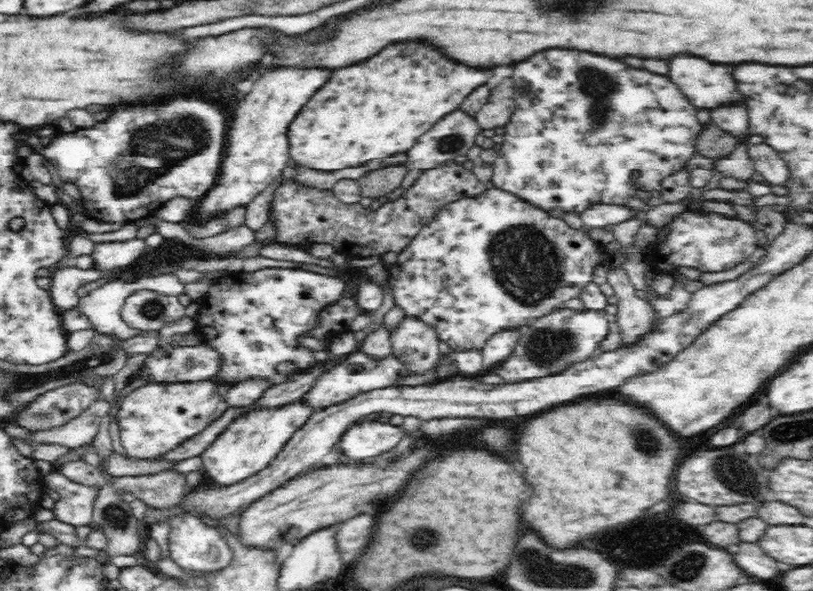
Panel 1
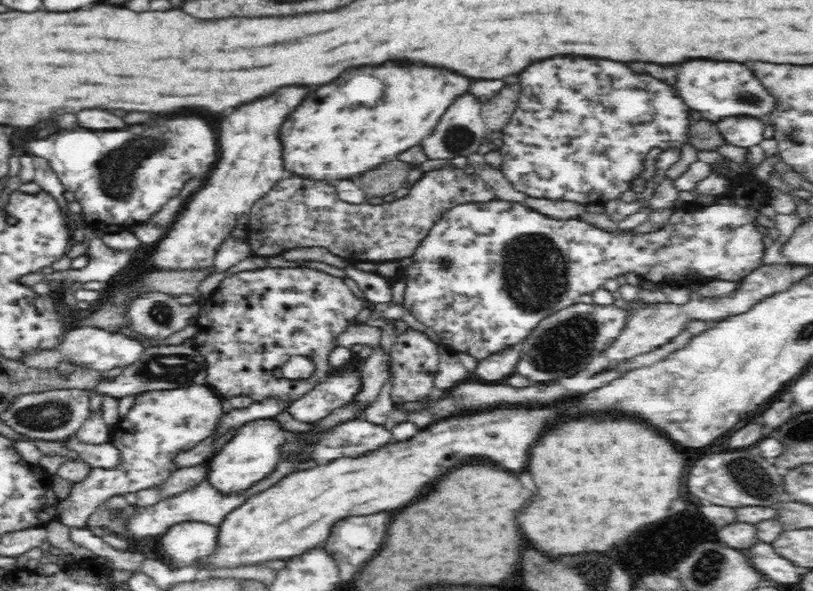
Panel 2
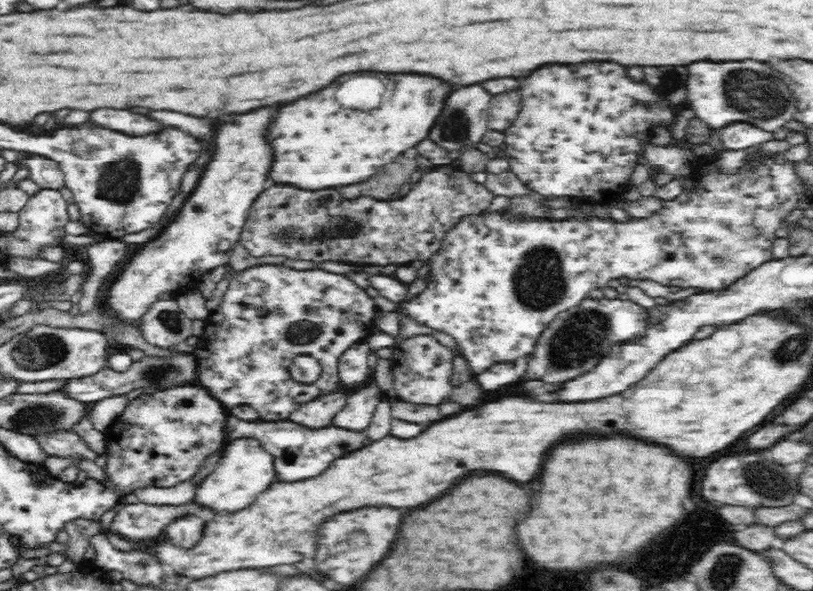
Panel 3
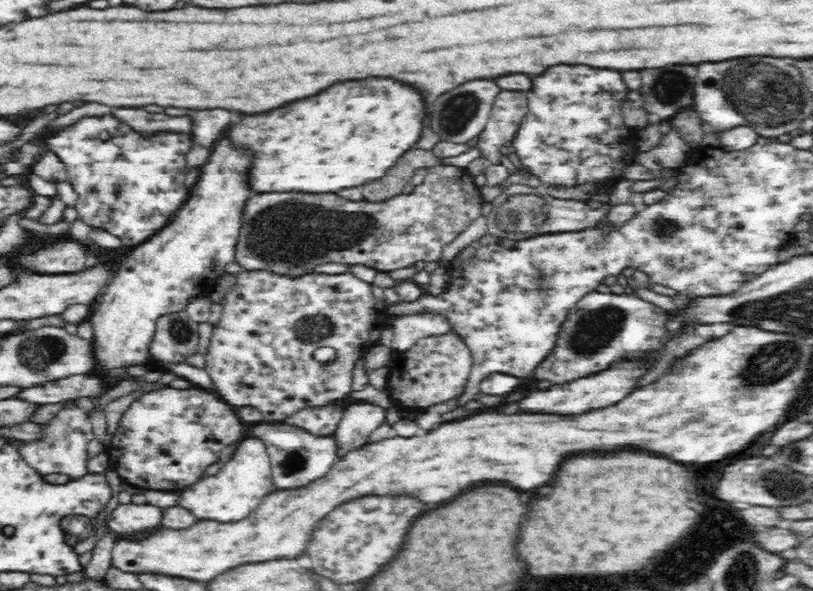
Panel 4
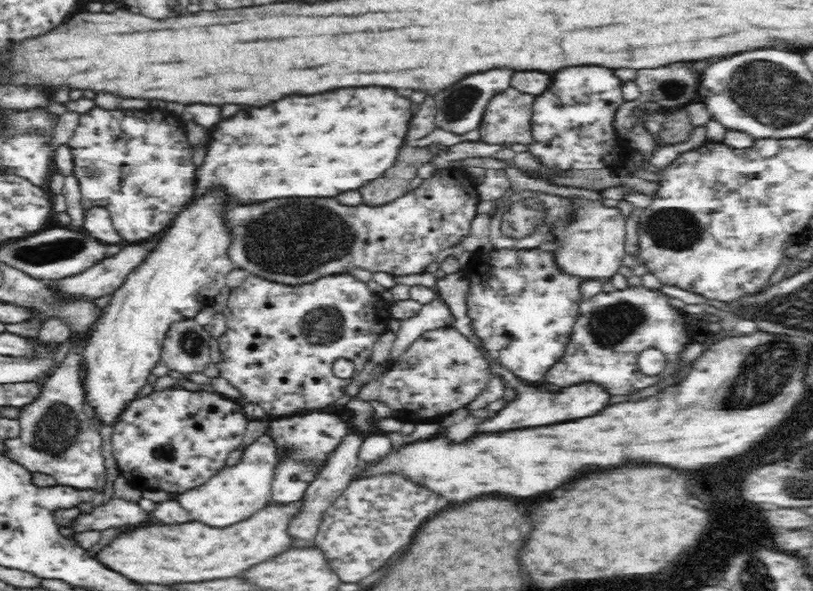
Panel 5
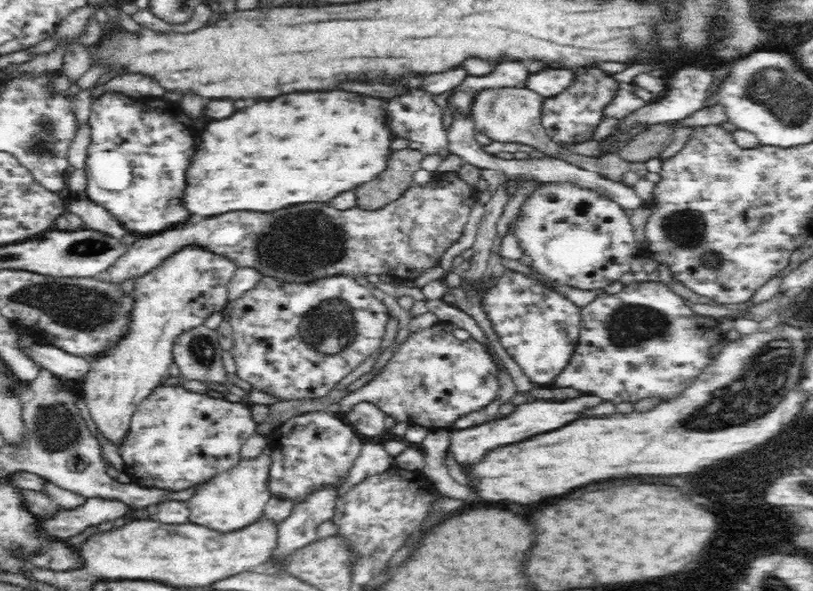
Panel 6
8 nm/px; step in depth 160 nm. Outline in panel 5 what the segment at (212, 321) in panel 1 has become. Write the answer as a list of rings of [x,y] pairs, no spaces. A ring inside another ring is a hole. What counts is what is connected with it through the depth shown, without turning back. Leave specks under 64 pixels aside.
[[[250,274],[242,284],[234,290],[228,297],[227,305],[223,310],[223,315],[227,319],[229,329],[224,332],[224,335],[218,340],[218,348],[220,350],[221,360],[216,363],[220,375],[224,377],[234,388],[242,395],[242,404],[254,403],[260,405],[268,414],[269,417],[281,418],[290,414],[309,412],[308,408],[322,408],[328,406],[337,399],[340,399],[344,394],[344,388],[350,383],[350,379],[340,379],[334,375],[332,364],[338,358],[346,358],[355,366],[355,374],[359,373],[364,364],[368,362],[371,355],[372,346],[378,340],[381,334],[387,332],[394,326],[394,321],[389,311],[389,301],[386,301],[382,296],[373,295],[368,289],[366,283],[361,282],[350,274],[338,274],[338,276],[328,276],[328,278],[320,278],[312,283],[304,285],[286,285],[280,282],[268,281],[266,278]]]

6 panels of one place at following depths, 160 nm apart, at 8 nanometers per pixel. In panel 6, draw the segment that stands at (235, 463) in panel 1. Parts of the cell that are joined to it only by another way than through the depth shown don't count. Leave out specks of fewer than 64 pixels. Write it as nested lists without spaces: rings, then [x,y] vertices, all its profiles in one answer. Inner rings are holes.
[[[267,446],[256,458],[243,459],[240,464],[200,484],[195,490],[196,494],[188,500],[190,522],[228,534],[261,520],[265,506],[272,498],[267,485],[269,468],[272,464],[271,455],[271,449]]]

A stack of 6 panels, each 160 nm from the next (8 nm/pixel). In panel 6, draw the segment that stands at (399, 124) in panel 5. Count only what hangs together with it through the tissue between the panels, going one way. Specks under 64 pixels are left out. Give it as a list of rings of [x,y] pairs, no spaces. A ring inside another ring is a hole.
[[[296,92],[296,94],[284,94],[272,100],[260,100],[254,106],[248,106],[230,118],[224,120],[212,120],[204,132],[200,134],[200,142],[196,146],[196,152],[192,156],[192,162],[186,170],[186,188],[180,198],[182,206],[196,216],[218,216],[226,212],[238,212],[238,210],[252,210],[252,212],[274,212],[274,210],[284,210],[296,204],[308,204],[308,202],[328,202],[340,192],[354,190],[358,184],[372,180],[380,170],[386,166],[388,158],[388,128],[384,126],[384,110],[382,110],[382,100],[378,98],[368,98],[368,96],[356,96],[356,94],[346,94],[346,92]]]

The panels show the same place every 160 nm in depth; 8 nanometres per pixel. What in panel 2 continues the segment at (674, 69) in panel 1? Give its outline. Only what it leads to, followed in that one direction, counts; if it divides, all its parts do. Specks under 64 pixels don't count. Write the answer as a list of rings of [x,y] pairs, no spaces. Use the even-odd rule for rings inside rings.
[[[690,60],[680,66],[678,92],[680,98],[690,108],[700,112],[702,119],[714,123],[730,117],[752,117],[767,122],[772,112],[778,110],[778,100],[770,94],[768,88],[764,88],[764,84],[754,76],[754,72],[742,62]]]

